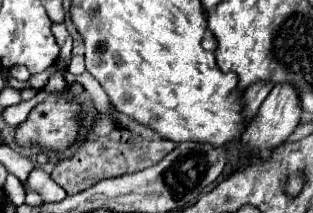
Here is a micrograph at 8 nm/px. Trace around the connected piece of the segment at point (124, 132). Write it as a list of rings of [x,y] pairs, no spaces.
[[[114,110],[112,114],[100,114],[96,124],[76,150],[76,154],[56,164],[56,168],[52,170],[52,180],[60,184],[66,190],[66,194],[78,194],[104,178],[116,178],[150,168],[158,164],[166,154],[170,154],[176,146],[178,144],[162,138],[152,128]]]

